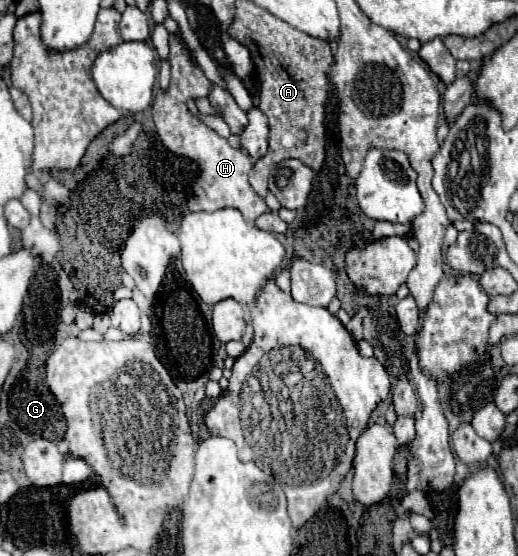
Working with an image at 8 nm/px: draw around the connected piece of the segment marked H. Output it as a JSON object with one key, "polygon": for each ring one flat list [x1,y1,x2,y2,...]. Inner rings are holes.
{"polygon":[[170,36,170,66,172,66,170,88,168,92,160,90,158,96,154,98,152,118,162,144,168,150,176,152,178,156,194,160,202,168,202,176,200,180,196,180,192,188,194,192,188,198,188,208,192,212,214,212,220,208,236,208,248,222,254,222,260,214,270,212,264,198,260,198,248,182,248,172,252,170,254,164,248,152,244,152,242,148,232,148,226,142,226,138,218,136,212,128,208,128,188,112,186,102,190,98,196,100,208,96,212,82,204,76,204,72,196,64,192,64,190,56,186,54,186,48,180,44,176,36]]}

